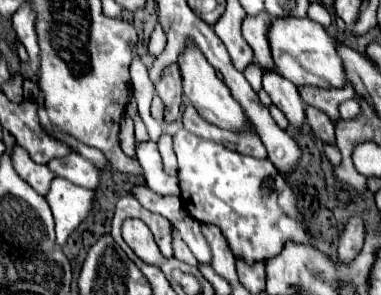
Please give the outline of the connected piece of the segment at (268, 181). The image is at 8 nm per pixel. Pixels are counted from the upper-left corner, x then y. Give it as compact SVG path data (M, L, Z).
M184 128L174 136L174 152L180 164L178 178L180 178L180 190L182 190L180 198L184 202L184 208L198 222L218 226L236 258L244 260L246 264L256 264L256 262L266 262L272 256L280 254L280 250L288 242L314 246L314 236L308 232L304 216L296 206L298 200L294 196L294 190L290 188L288 180L282 178L282 174L272 166L268 158L258 160L258 158L236 154L226 146L220 146L216 142L204 142L198 136L188 134Z

